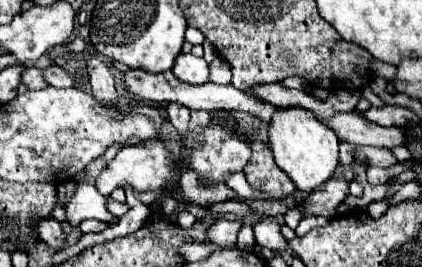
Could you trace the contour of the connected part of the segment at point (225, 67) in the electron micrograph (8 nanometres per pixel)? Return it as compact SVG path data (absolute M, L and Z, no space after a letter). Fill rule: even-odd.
M217 56L209 64L209 80L213 84L229 84L231 82L231 68L229 68L229 64L223 58Z

